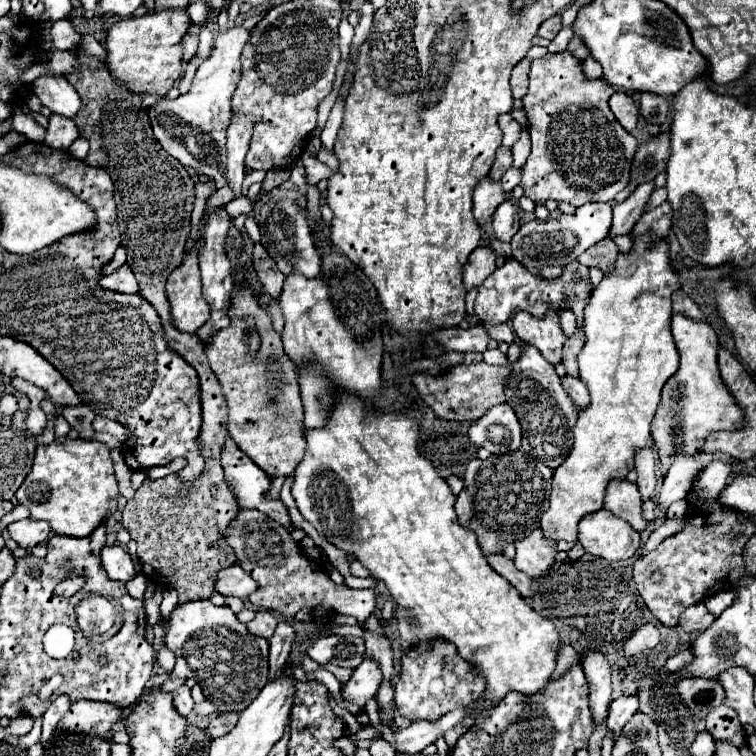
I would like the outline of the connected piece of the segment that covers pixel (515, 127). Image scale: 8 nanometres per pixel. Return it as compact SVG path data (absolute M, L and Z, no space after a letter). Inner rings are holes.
M510 112L502 114L502 116L498 118L498 124L500 124L502 132L504 132L504 142L502 142L502 144L504 144L506 148L512 148L512 146L516 144L516 140L520 138L520 130L522 130L522 126L512 118Z

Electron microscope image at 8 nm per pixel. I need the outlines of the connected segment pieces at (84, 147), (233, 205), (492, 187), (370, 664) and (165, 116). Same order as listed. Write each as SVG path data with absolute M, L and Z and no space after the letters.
M78 136L78 138L74 140L74 144L70 146L68 152L70 152L74 158L84 160L84 158L86 158L86 152L88 152L88 142L86 142L82 136Z
M234 198L232 202L226 204L226 210L228 210L228 214L232 218L236 218L240 214L248 214L248 212L254 210L254 200L250 200L250 198Z
M484 178L474 190L474 218L478 220L478 224L484 226L504 200L506 200L506 192L500 180Z
M364 658L364 662L354 670L350 682L342 686L342 696L358 706L364 706L370 698L376 696L380 684L382 670L378 662L374 662L372 658Z
M234 26L214 38L212 54L202 62L198 74L190 86L190 92L176 100L162 98L148 108L148 118L154 130L154 138L162 148L176 158L182 166L192 166L196 172L216 180L216 188L228 186L226 182L226 128L232 118L232 94L240 80L240 54L250 38L250 28Z

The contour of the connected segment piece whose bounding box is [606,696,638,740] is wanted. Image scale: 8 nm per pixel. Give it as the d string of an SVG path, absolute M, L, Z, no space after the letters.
M622 696L610 702L608 708L608 730L612 732L614 740L618 738L618 734L622 732L622 726L632 718L632 714L638 712L638 698L636 696Z

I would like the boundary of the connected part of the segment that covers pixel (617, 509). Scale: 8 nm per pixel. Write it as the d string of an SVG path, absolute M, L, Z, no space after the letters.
M614 480L606 486L604 508L608 508L618 518L626 520L634 530L642 532L648 522L642 518L642 498L638 486L626 480Z

